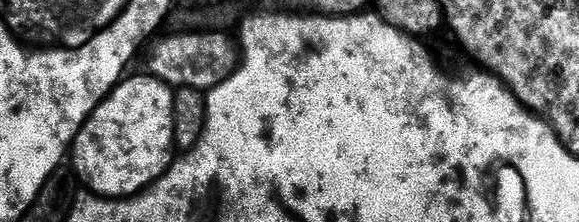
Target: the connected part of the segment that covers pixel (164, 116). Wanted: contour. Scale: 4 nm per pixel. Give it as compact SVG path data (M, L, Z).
M141 72L125 77L94 108L72 142L70 163L87 189L100 198L133 198L168 171L174 161L173 87Z

